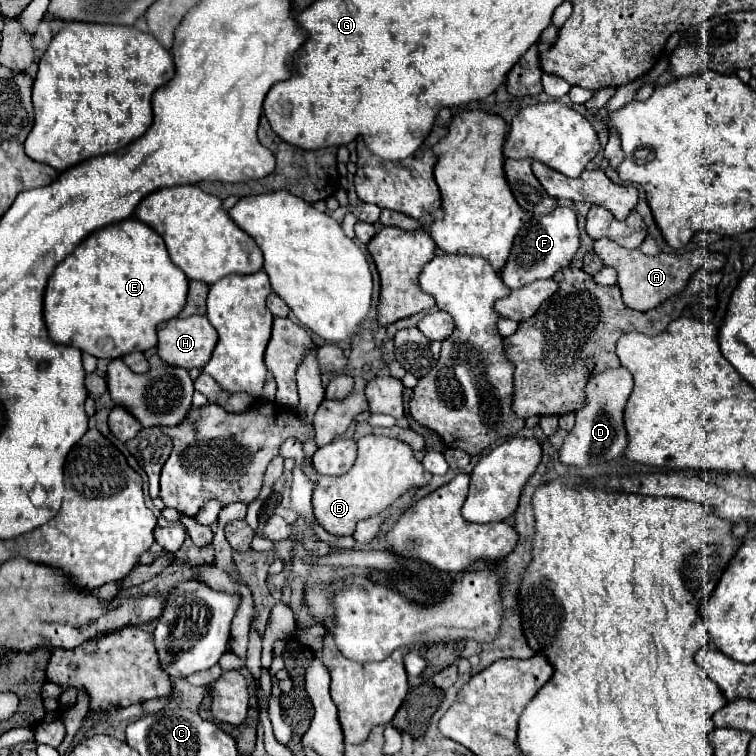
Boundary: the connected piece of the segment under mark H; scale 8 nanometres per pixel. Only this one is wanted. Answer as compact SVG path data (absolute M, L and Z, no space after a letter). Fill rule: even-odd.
M190 316L184 320L172 318L158 332L158 346L156 348L158 348L158 356L166 364L174 364L174 366L182 366L182 368L192 370L192 368L202 368L210 360L216 340L218 340L218 334L206 316Z

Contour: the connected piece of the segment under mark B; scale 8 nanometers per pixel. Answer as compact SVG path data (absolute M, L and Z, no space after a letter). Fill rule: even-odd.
M368 434L358 440L358 458L344 476L328 478L314 474L314 480L318 482L318 488L314 490L312 504L318 524L334 536L346 536L354 534L354 528L360 520L380 514L408 490L428 486L432 478L416 460L414 450L406 442Z

